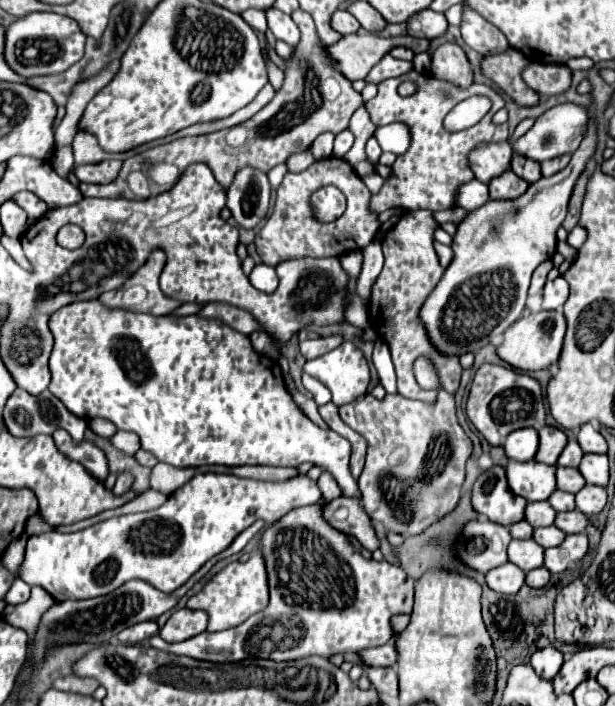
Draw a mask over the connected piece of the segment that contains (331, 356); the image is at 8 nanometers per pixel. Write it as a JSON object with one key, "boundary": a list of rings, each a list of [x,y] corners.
{"boundary":[[[342,342],[332,352],[308,360],[304,372],[318,378],[332,392],[332,402],[338,406],[364,396],[370,384],[368,362],[352,342]]]}

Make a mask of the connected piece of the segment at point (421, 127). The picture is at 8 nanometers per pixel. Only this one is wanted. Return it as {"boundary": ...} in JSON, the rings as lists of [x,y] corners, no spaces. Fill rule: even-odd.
{"boundary":[[[416,70],[398,76],[398,78],[388,78],[378,84],[378,94],[366,102],[366,110],[370,112],[370,118],[376,126],[390,124],[390,122],[406,122],[412,132],[412,144],[406,154],[398,156],[392,170],[394,176],[384,184],[382,192],[378,196],[372,196],[376,212],[384,212],[388,208],[400,206],[404,210],[418,210],[418,208],[428,208],[428,210],[448,210],[456,206],[456,196],[458,188],[470,180],[474,180],[474,172],[470,170],[468,156],[470,152],[480,146],[480,144],[490,144],[490,142],[504,142],[508,140],[508,124],[492,124],[492,116],[504,106],[504,100],[500,94],[496,94],[490,86],[486,84],[472,84],[470,88],[456,88],[444,80],[432,78],[418,74]],[[402,82],[414,82],[416,92],[412,96],[402,97],[398,94],[398,86]],[[484,94],[492,100],[490,112],[472,128],[462,130],[462,132],[446,132],[442,126],[444,116],[464,98]]]}

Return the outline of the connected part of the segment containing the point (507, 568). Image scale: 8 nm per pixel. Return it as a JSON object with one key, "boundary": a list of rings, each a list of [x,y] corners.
{"boundary":[[[506,562],[486,574],[486,584],[500,594],[516,594],[524,586],[524,582],[526,582],[524,570],[520,570],[512,562]]]}

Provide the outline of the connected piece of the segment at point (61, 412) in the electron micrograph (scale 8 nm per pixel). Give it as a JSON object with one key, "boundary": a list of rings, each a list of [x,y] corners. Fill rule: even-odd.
{"boundary":[[[16,388],[14,394],[8,400],[8,404],[4,408],[4,424],[6,424],[8,432],[12,436],[18,436],[18,438],[32,438],[32,436],[38,436],[38,434],[52,434],[56,428],[64,428],[64,430],[68,430],[68,434],[72,436],[72,440],[76,444],[82,442],[84,430],[88,426],[84,418],[78,418],[72,412],[68,412],[68,408],[56,396],[52,396],[50,390],[44,390],[38,396],[32,396],[32,394],[24,392],[22,388]]]}

